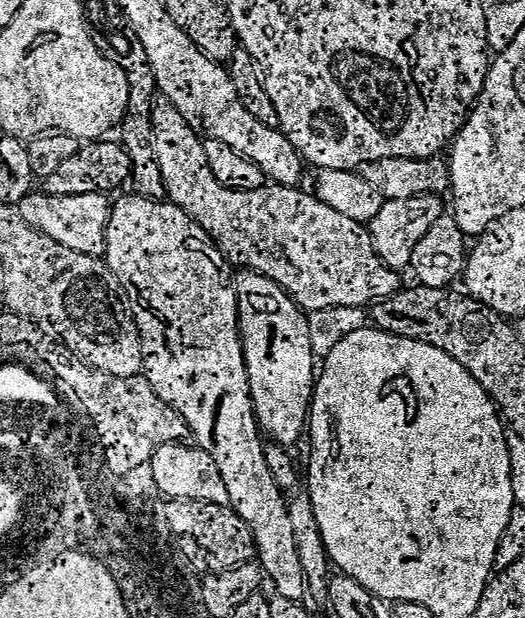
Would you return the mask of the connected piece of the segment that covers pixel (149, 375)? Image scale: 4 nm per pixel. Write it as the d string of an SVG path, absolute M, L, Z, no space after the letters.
M136 194L129 195L128 200L119 200L114 202L109 212L109 219L105 224L105 236L107 243L106 259L116 276L119 277L123 288L127 292L127 300L131 304L134 312L135 321L138 324L138 330L142 340L142 358L144 362L144 381L148 384L150 391L154 393L160 401L167 406L172 407L174 411L179 412L179 416L184 425L191 427L191 432L195 435L194 443L198 447L205 449L214 460L215 469L221 474L222 482L229 492L229 506L234 512L242 518L243 522L250 528L254 536L255 546L259 552L259 558L264 566L266 577L270 583L274 584L276 592L280 599L294 601L300 599L301 590L303 591L303 575L299 552L299 538L295 530L295 522L288 510L288 500L284 497L279 487L274 485L274 480L270 476L269 466L266 464L264 456L264 441L259 441L261 437L261 425L255 415L255 404L251 401L251 384L247 381L247 365L243 363L243 340L240 338L239 324L239 294L238 287L234 281L226 284L223 281L223 266L225 259L223 254L216 249L216 245L211 240L210 235L206 233L198 223L194 221L192 215L182 208L178 208L172 202L164 202L156 199L142 198Z

